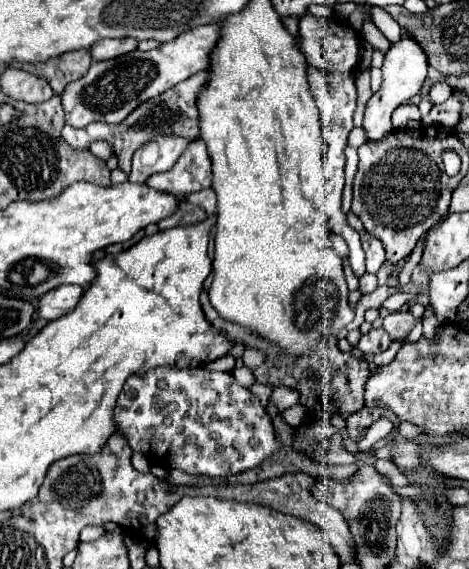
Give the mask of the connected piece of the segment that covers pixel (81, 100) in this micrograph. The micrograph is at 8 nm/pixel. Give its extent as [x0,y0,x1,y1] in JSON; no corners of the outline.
[62,24,222,128]

